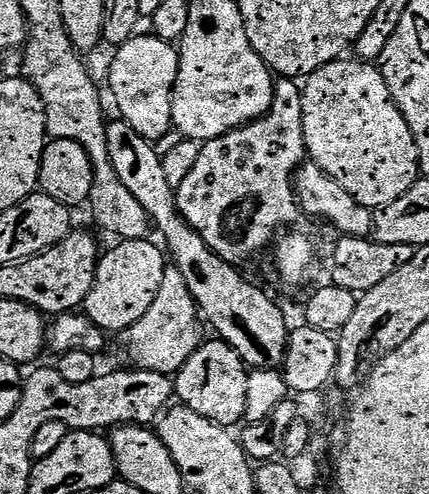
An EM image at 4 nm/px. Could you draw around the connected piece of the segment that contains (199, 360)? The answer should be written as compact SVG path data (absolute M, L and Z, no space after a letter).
M203 340L202 346L190 356L188 363L178 370L173 378L174 392L177 400L185 408L196 411L196 415L204 415L204 419L215 421L217 425L234 427L246 415L251 370L228 342L213 340Z

